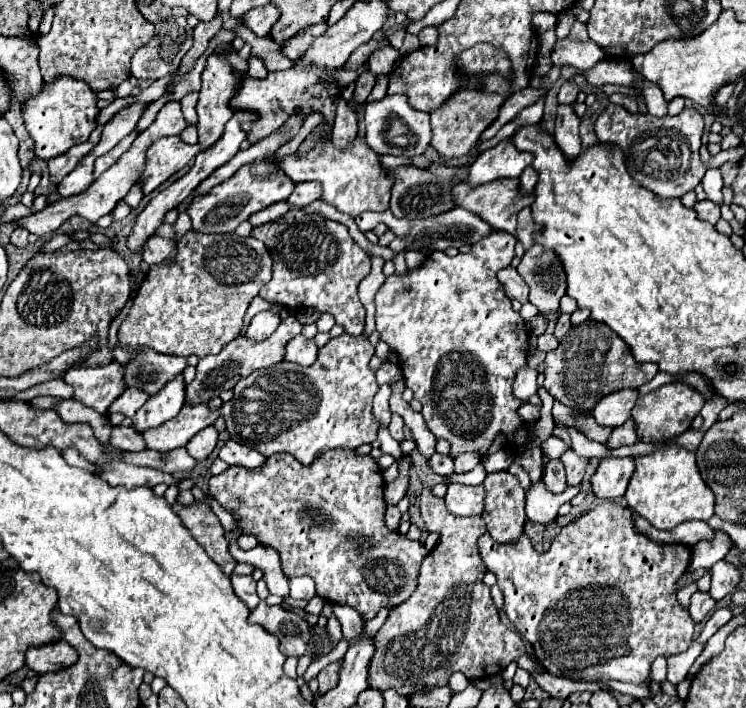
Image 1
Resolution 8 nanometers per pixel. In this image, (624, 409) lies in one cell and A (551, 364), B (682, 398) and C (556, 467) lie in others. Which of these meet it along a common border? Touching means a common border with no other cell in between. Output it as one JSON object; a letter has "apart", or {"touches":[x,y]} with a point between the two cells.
{"A":{"touches":[610,393]},"B":{"touches":[634,406]},"C":"apart"}

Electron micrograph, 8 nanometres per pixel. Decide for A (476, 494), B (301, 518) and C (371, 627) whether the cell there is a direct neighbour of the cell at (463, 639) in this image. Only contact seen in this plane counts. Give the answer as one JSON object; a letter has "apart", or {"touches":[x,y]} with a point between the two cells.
{"A":{"touches":[455,513]},"B":{"touches":[416,582]},"C":{"touches":[384,622]}}

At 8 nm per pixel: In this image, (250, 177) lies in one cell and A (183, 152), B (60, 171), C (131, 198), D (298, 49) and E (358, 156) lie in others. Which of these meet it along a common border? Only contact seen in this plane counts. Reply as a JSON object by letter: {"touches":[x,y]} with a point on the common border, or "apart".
{"A":"apart","B":"apart","C":"apart","D":"apart","E":{"touches":[286,174]}}

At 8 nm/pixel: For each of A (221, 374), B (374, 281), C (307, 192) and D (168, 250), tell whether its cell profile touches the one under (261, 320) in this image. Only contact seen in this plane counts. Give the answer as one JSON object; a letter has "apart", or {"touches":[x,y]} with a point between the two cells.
{"A":{"touches":[266,338]},"B":"apart","C":"apart","D":"apart"}

